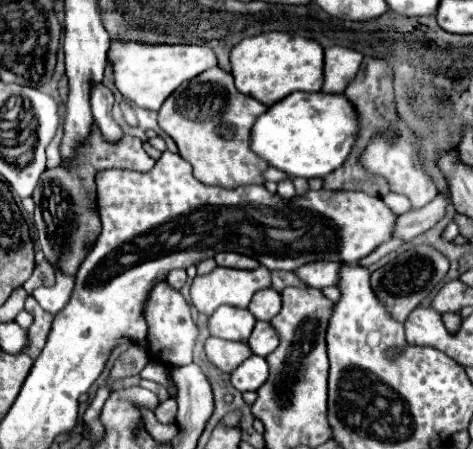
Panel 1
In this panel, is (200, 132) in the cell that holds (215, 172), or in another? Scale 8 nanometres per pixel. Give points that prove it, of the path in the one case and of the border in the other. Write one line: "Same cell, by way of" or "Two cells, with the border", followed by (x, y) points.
Same cell, by way of (216, 150)

